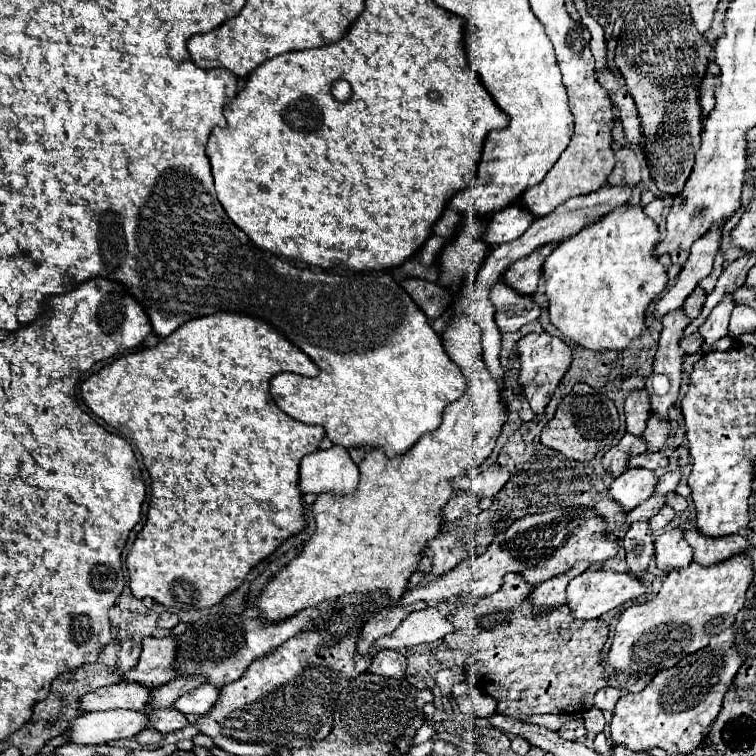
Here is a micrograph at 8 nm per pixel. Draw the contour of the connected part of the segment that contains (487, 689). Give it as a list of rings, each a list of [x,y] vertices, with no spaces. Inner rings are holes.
[[[507,574],[505,582],[501,586],[499,592],[473,600],[465,606],[459,606],[453,616],[449,618],[449,622],[455,626],[453,634],[445,636],[445,642],[449,648],[453,650],[471,650],[471,646],[481,646],[477,648],[479,652],[471,650],[471,660],[483,658],[483,656],[475,656],[481,654],[485,650],[493,648],[493,660],[479,660],[477,666],[483,680],[479,680],[477,676],[477,688],[489,696],[493,696],[499,702],[497,712],[505,714],[505,716],[513,716],[513,718],[529,718],[535,714],[573,714],[573,712],[587,712],[589,708],[593,708],[593,696],[597,694],[597,690],[609,686],[615,678],[615,686],[627,686],[631,692],[641,692],[651,680],[653,674],[623,674],[623,672],[611,672],[605,674],[605,666],[601,664],[601,650],[607,642],[607,634],[609,628],[603,620],[577,620],[571,618],[571,612],[567,610],[567,606],[557,606],[551,608],[551,612],[545,614],[537,614],[533,604],[527,602],[525,596],[531,594],[531,586],[527,582],[523,582],[521,574]]]

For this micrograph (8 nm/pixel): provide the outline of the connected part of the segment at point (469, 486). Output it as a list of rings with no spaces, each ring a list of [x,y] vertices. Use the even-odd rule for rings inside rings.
[[[491,466],[487,468],[485,472],[477,474],[477,476],[461,476],[457,480],[453,480],[453,486],[463,492],[463,490],[473,490],[475,494],[479,494],[481,498],[489,498],[489,496],[495,496],[509,480],[511,472],[507,468],[501,468],[501,466]]]

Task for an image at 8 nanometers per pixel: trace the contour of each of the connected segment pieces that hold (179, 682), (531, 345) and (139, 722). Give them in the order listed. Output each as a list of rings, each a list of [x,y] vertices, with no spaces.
[[[189,676],[189,678],[175,678],[159,688],[155,688],[151,692],[151,704],[149,704],[149,710],[157,710],[157,708],[171,708],[173,702],[187,694],[189,690],[197,688],[199,684],[203,684],[205,678],[199,678],[199,676]]]
[[[547,332],[543,334],[527,334],[525,338],[521,338],[517,342],[519,348],[519,358],[521,358],[521,384],[523,384],[523,392],[533,408],[535,414],[543,414],[545,406],[549,404],[549,400],[553,398],[557,384],[561,382],[561,378],[565,376],[569,364],[571,364],[571,348],[555,336],[549,336]]]
[[[137,710],[83,712],[77,720],[73,720],[67,734],[71,742],[87,746],[87,744],[107,744],[119,738],[135,738],[147,726],[149,714]]]

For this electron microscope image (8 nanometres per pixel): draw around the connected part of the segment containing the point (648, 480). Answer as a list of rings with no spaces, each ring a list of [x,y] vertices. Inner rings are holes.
[[[631,468],[625,470],[619,478],[615,478],[609,494],[629,512],[647,498],[651,498],[655,486],[657,486],[657,476],[653,474],[653,470]]]

